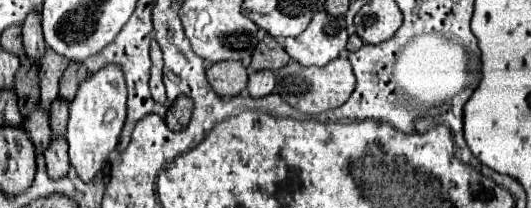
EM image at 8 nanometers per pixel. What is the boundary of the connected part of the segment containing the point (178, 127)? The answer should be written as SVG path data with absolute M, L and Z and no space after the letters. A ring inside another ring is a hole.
M180 95L172 105L170 105L170 109L168 109L168 113L166 113L166 125L172 129L172 131L182 131L186 125L188 125L188 121L190 121L190 117L192 117L192 99L188 97L188 95Z

